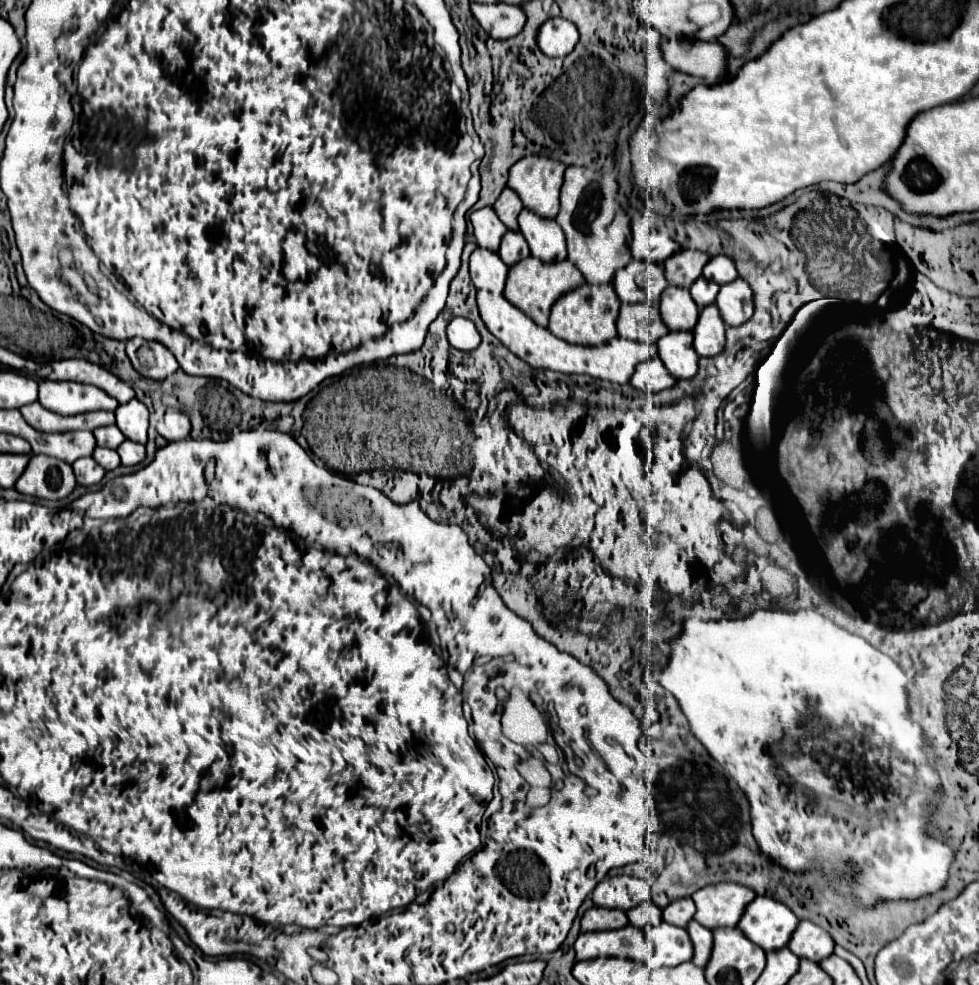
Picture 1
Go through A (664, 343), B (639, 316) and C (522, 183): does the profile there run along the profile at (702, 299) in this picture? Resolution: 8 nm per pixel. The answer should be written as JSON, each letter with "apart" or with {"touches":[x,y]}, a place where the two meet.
{"A":"apart","B":"apart","C":"apart"}

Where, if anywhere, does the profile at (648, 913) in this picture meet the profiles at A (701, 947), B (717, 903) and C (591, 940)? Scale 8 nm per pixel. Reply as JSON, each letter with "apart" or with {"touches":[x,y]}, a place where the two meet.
{"A":"apart","B":"apart","C":{"touches":[635,926]}}

